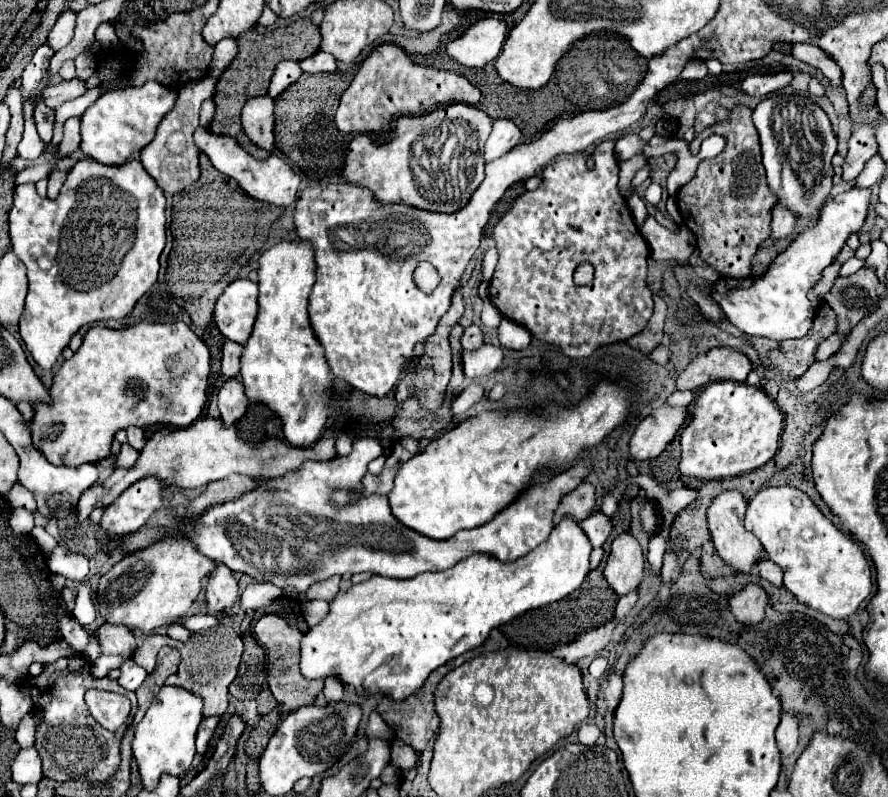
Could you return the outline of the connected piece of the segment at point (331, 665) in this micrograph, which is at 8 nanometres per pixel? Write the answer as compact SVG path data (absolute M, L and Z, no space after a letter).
M563 516L545 542L513 562L501 562L491 554L477 552L445 572L417 574L407 580L371 576L367 582L353 584L349 592L339 592L323 622L305 634L301 640L301 674L309 680L337 674L343 684L353 686L361 694L365 688L369 694L383 692L401 700L421 688L435 668L483 644L493 628L575 592L589 574L591 550L593 546L579 522L573 516Z

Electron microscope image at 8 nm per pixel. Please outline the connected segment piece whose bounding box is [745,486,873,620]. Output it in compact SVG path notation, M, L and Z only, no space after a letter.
M791 486L763 488L747 506L745 530L761 540L769 560L783 570L785 588L801 604L825 616L847 620L871 594L871 570L863 546L825 518L805 492Z

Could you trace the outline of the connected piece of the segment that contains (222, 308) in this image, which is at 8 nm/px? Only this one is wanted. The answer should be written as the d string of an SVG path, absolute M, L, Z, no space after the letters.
M243 278L229 284L215 304L215 322L223 336L245 344L251 336L257 316L257 284Z

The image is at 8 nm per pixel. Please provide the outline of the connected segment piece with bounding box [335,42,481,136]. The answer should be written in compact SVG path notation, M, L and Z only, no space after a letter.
M387 42L379 44L371 52L371 56L361 64L353 82L341 96L335 122L341 132L351 132L351 134L369 132L381 136L389 132L389 124L397 114L431 112L433 108L451 102L477 104L479 98L481 98L479 88L471 84L465 76L431 66L421 66L413 62L403 48Z

